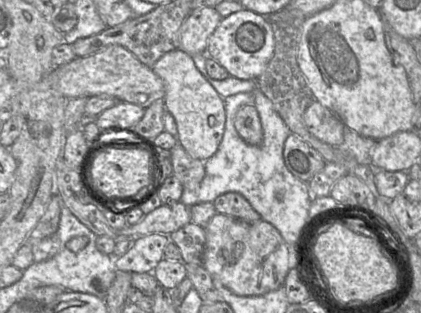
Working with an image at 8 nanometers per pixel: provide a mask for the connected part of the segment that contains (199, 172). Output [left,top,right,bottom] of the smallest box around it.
[170,144,205,190]

